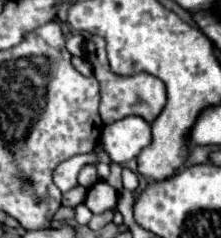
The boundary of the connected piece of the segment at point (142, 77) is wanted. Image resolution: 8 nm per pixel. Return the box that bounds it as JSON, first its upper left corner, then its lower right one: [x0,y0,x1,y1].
[85,37,165,125]

